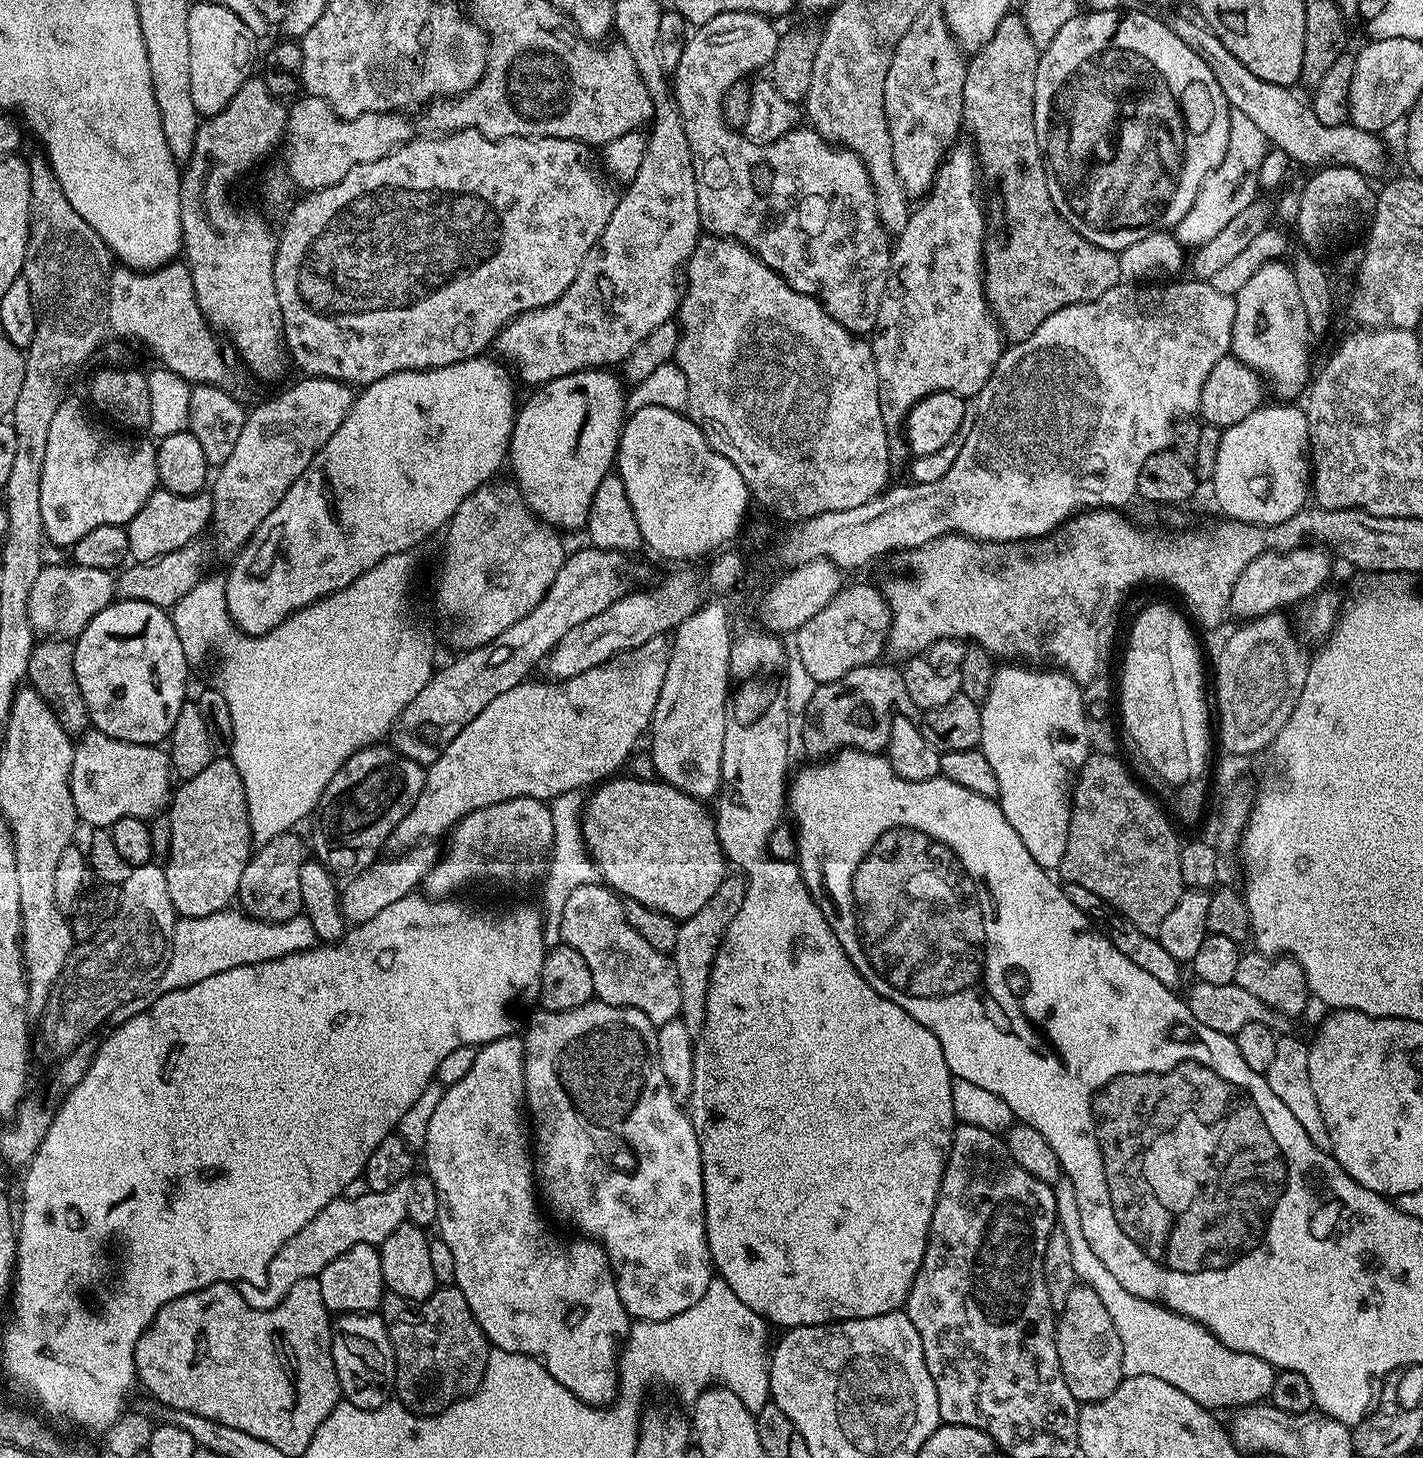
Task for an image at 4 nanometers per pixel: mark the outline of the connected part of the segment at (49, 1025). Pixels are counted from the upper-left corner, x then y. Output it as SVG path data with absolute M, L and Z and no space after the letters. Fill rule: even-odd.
M153 862L151 864L143 864L137 868L132 868L129 871L129 876L125 878L124 884L119 885L120 890L120 905L116 911L115 916L111 917L101 927L100 931L92 937L91 940L85 940L77 943L73 947L72 952L68 956L66 966L62 966L62 974L58 974L56 984L50 990L48 995L48 1001L44 1007L42 1015L39 1017L40 1020L40 1032L44 1035L44 1040L53 1048L54 1051L60 1052L59 1054L67 1054L73 1052L83 1040L89 1039L93 1035L92 1031L103 1022L104 1019L112 1018L115 1011L119 1009L126 1002L130 1002L132 999L138 999L144 996L145 993L151 993L153 989L157 987L159 979L162 977L163 971L166 970L168 956L171 954L171 944L174 938L174 930L176 929L177 915L174 910L174 906L170 902L170 886L166 886L166 874L164 873L163 867L159 863Z

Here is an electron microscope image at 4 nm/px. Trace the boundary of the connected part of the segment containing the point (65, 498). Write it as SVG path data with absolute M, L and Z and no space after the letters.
M61 399L46 438L42 526L49 545L74 545L82 534L90 534L97 526L127 526L158 488L156 444L151 439L131 440L128 434L115 436L113 429L103 428L89 405L85 401L84 404L80 400Z

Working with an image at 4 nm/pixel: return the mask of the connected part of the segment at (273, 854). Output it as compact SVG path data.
M296 830L283 832L278 834L278 838L270 838L270 842L259 845L248 859L246 870L242 870L238 904L253 920L277 924L301 915L304 903L300 875L310 852L305 837L303 840L298 833Z

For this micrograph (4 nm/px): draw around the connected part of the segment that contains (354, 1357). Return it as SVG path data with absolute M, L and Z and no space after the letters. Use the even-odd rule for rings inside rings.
M345 1312L332 1320L332 1357L343 1399L359 1408L380 1408L389 1403L396 1382L396 1355L388 1327L379 1314Z

